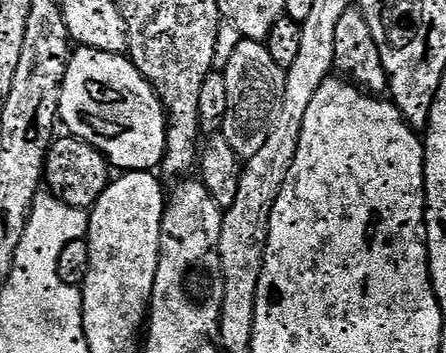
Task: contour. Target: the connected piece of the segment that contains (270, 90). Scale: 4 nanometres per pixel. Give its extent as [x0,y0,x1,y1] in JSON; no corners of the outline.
[221,39,286,159]

